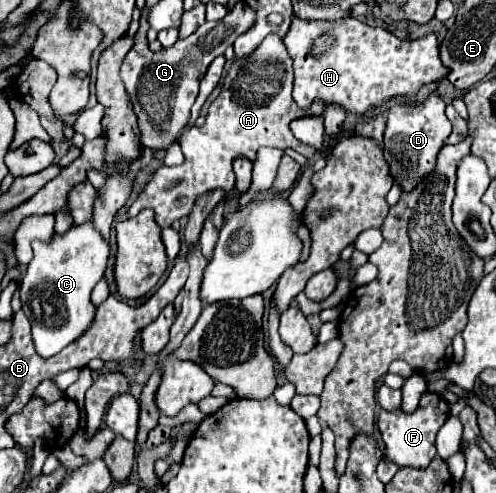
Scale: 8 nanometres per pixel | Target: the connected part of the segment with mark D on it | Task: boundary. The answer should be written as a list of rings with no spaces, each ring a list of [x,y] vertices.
[[[430,96],[420,106],[394,106],[388,112],[386,132],[384,132],[384,156],[390,164],[392,178],[404,192],[412,192],[420,180],[430,176],[438,162],[438,152],[444,148],[452,124],[444,114],[444,102],[440,96]]]

